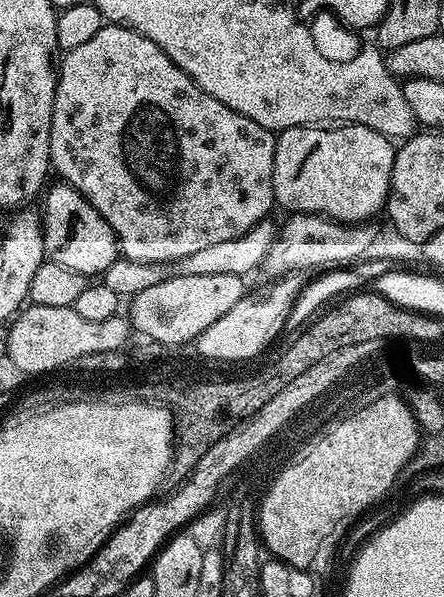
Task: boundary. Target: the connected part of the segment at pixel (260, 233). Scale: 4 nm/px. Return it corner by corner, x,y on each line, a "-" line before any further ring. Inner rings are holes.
267,219
256,223
248,231
244,231
244,235
240,235
236,239
224,239
224,243
212,243
212,247
204,247
201,251
194,251
192,255
188,255
184,259
167,263
164,265
141,265
138,261
129,261
124,256
119,256
117,261
112,263
112,267
108,267
108,271
104,275
104,284
112,291
116,291
119,299
129,299
135,297
140,291
144,291
144,287
152,287
152,283
160,283
166,277
177,275
236,275
245,278
246,273
250,273
254,268
261,266
266,260
268,251
272,247
272,243
280,236
280,229
277,224
273,225
273,220

